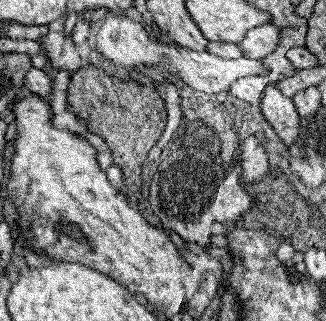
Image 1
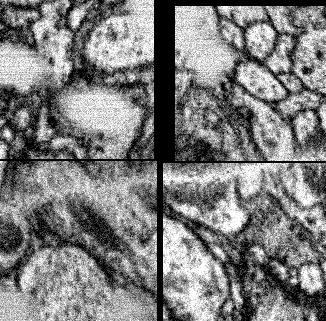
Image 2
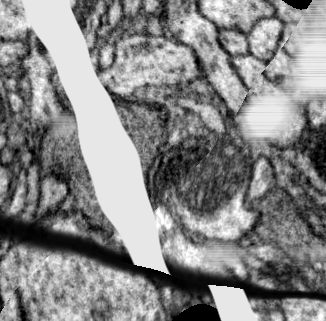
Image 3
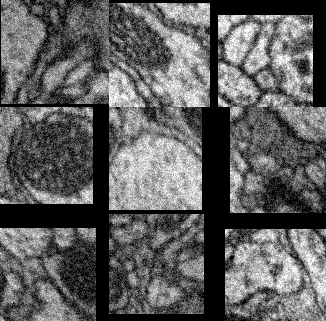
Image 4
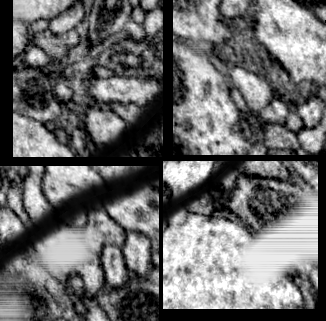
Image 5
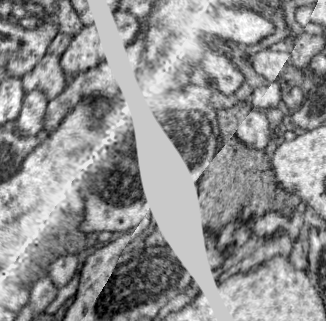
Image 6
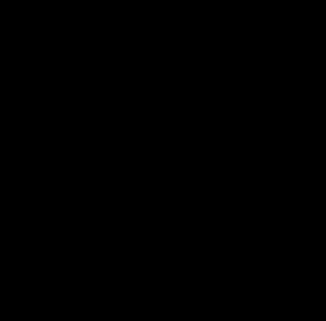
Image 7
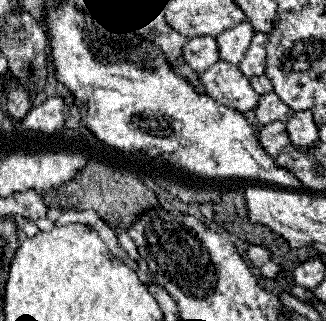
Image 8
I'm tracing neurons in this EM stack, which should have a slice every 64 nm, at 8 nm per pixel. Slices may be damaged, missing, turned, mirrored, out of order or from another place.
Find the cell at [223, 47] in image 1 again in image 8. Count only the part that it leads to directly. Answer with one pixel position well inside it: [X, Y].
[200, 53]

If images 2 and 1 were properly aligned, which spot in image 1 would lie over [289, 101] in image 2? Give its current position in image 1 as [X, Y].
[291, 78]

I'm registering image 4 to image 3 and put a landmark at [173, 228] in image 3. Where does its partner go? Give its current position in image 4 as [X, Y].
[153, 14]

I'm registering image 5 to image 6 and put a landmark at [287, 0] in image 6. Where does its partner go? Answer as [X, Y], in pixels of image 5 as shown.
[86, 26]

